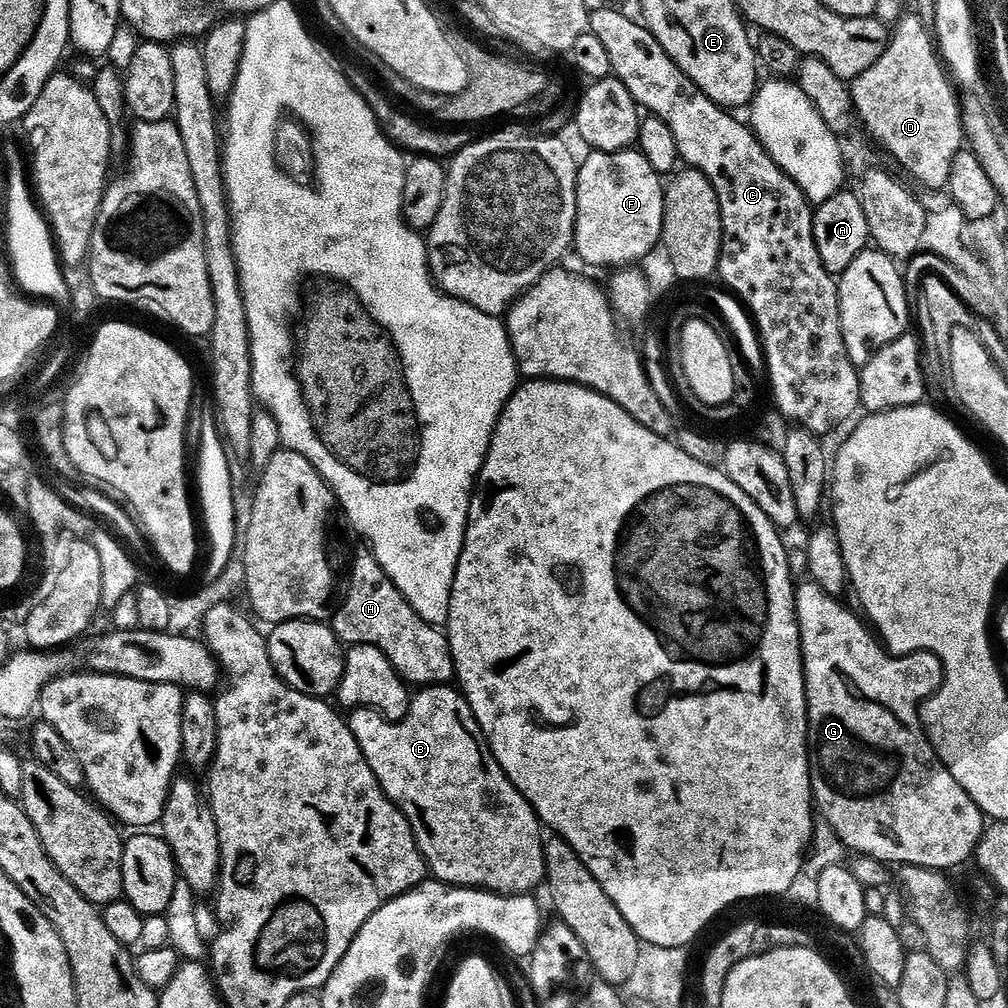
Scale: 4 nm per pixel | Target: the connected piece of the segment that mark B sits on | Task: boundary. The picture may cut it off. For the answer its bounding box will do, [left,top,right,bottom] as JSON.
[346,686,546,896]

